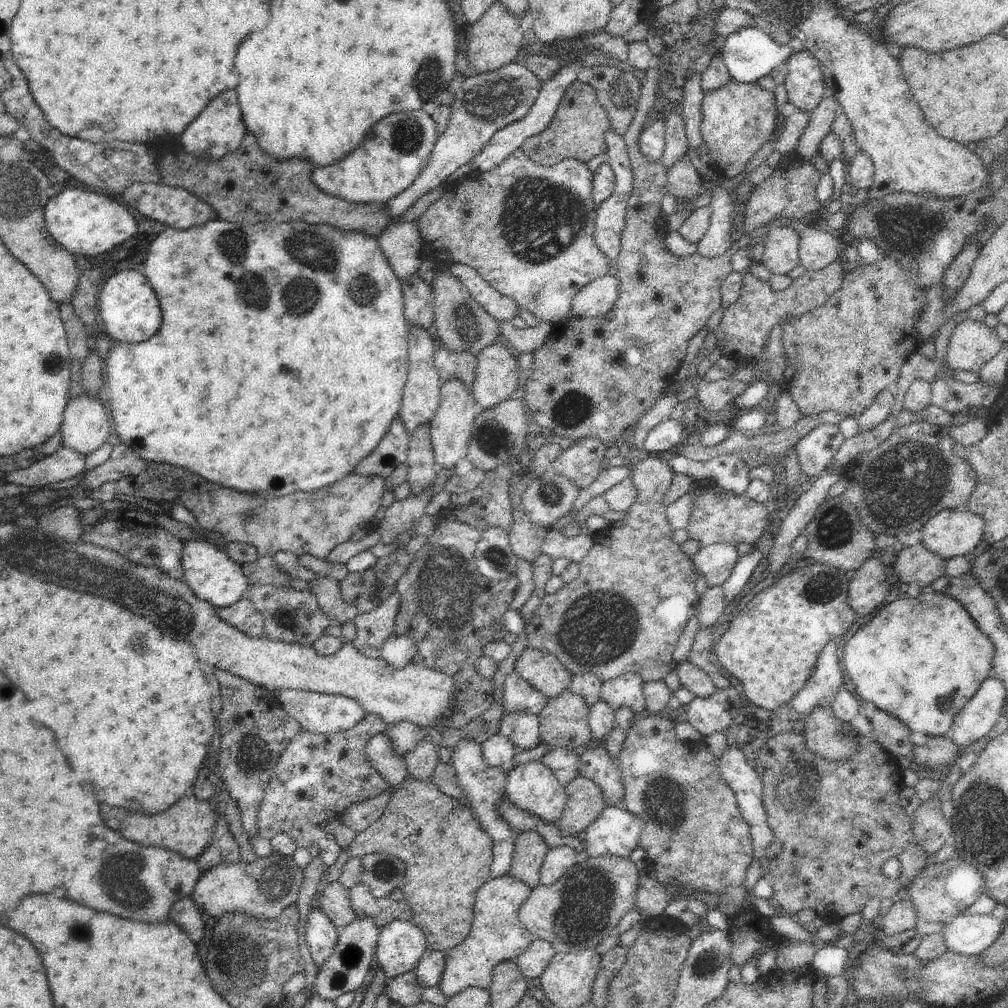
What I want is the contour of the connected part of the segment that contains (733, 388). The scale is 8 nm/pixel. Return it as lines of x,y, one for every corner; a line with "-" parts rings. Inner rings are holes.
731,378
719,379
717,381
700,380
695,389
691,391
706,408
716,410
728,407
737,396
743,394
746,384
743,381

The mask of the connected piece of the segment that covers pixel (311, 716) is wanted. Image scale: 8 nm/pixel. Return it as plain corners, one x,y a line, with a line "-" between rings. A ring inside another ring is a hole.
283,689
278,702
292,718
303,726
304,730
313,733
347,731
368,716
367,710
357,700
344,695
325,695
298,689

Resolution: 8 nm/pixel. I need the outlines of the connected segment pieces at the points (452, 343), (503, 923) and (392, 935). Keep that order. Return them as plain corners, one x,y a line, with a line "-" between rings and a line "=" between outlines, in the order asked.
435,269
435,271
432,285
435,294
433,306
435,319
432,333
437,346
446,347
453,353
466,352
477,358
486,347
502,339
500,324
469,295
461,280
452,276
451,270
447,272
=
504,875
491,880
477,892
475,914
471,929
464,942
443,951
446,964
437,987
448,999
468,987
489,990
494,969
502,961
514,961
534,942
534,937
522,926
518,911
530,896
532,888
525,882
=
396,919
380,928
374,961
390,981
412,971
427,949
426,937
410,921

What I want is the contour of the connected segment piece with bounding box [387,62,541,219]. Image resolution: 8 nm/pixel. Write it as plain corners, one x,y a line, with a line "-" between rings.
512,62
494,72
467,78
455,94
446,130
439,134
422,174
397,197
387,202
389,218
404,215
418,198
441,186
460,166
470,164
486,143
504,127
523,119
541,89
540,81
526,65

